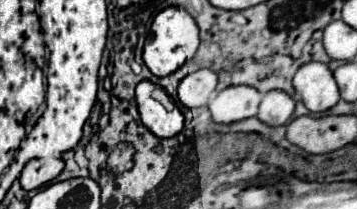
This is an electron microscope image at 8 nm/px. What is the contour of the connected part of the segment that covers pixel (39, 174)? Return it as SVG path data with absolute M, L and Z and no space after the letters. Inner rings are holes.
M43 157L43 159L31 159L23 171L21 171L21 187L23 189L37 189L49 181L53 181L61 171L65 163L59 157Z

